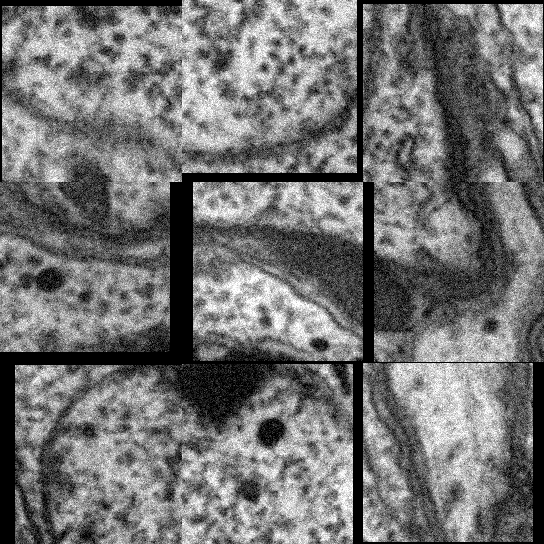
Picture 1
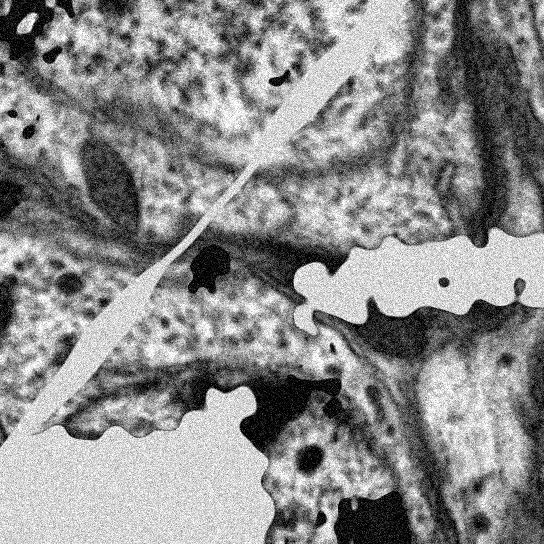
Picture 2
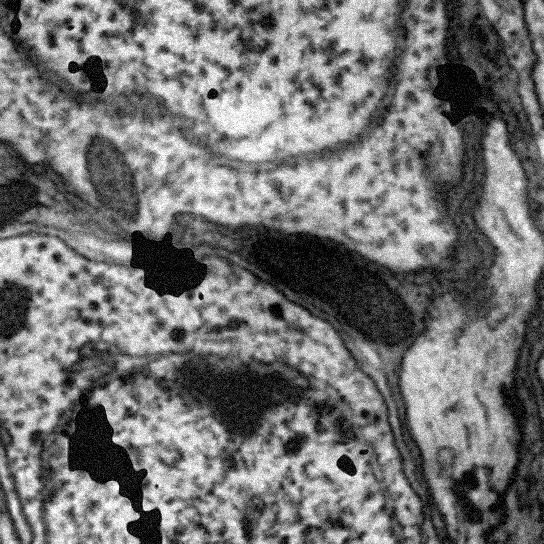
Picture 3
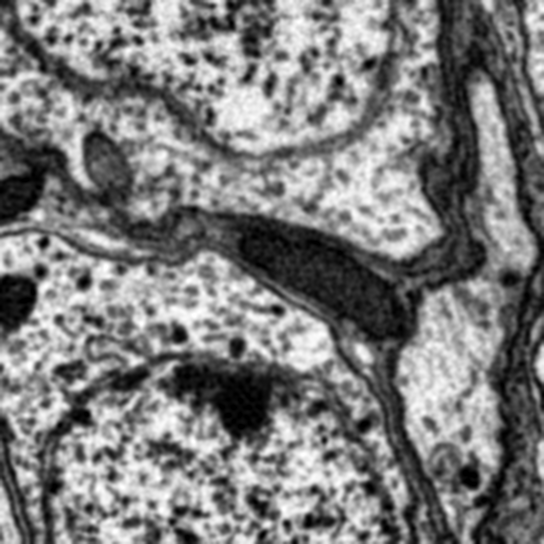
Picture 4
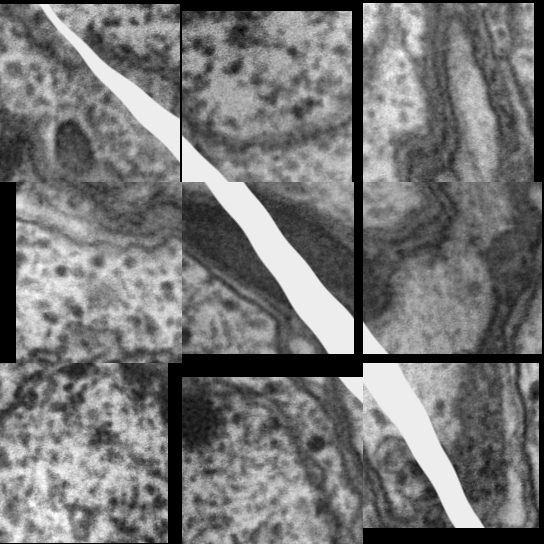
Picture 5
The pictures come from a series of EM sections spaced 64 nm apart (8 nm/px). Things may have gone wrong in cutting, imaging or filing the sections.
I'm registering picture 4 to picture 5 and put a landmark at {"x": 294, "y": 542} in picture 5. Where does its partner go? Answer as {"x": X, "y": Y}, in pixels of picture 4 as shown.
{"x": 346, "y": 525}

